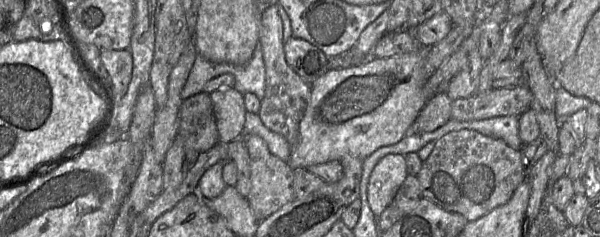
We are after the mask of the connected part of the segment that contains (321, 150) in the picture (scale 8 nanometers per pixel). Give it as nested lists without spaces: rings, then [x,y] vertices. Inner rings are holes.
[[[429,47],[388,58],[375,58],[362,65],[331,69],[311,84],[311,98],[299,125],[300,140],[291,151],[288,164],[292,169],[308,168],[344,157],[364,160],[379,147],[401,140],[411,129],[427,97],[425,61]]]

